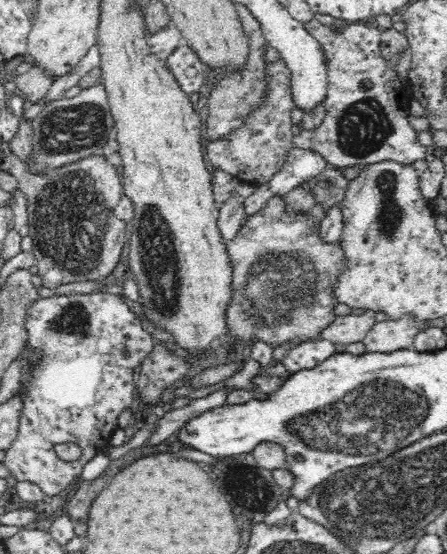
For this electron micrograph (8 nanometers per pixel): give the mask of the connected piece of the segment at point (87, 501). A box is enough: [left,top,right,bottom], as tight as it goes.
[63,474,106,522]

